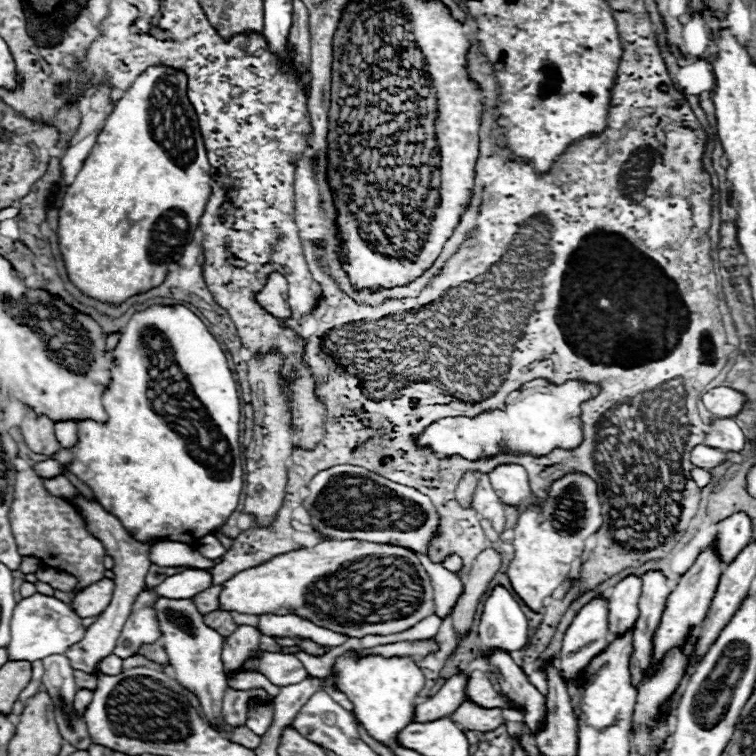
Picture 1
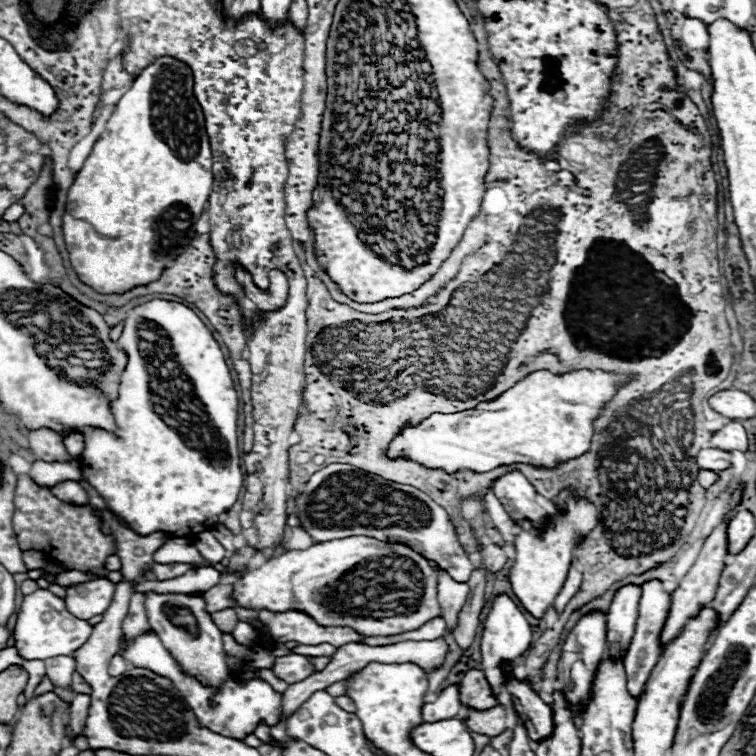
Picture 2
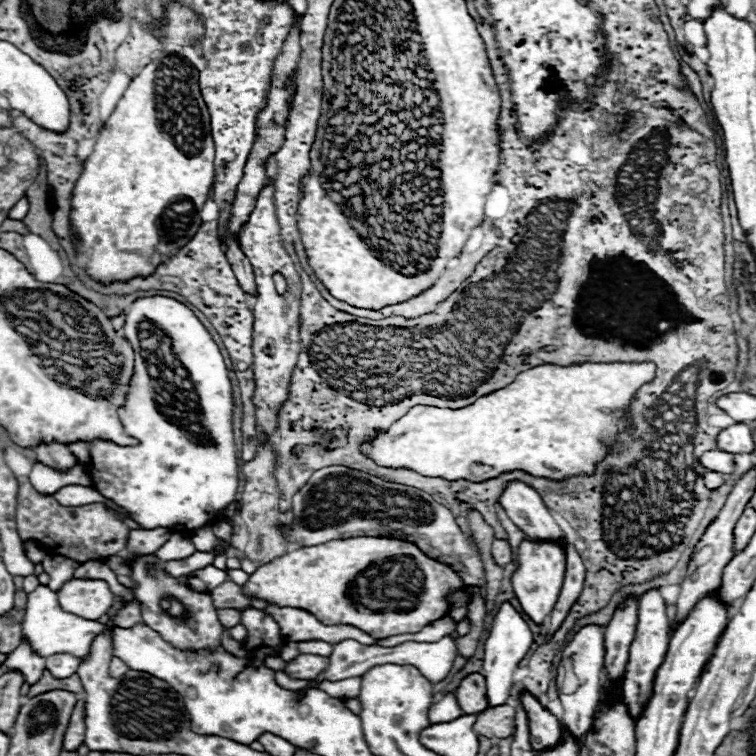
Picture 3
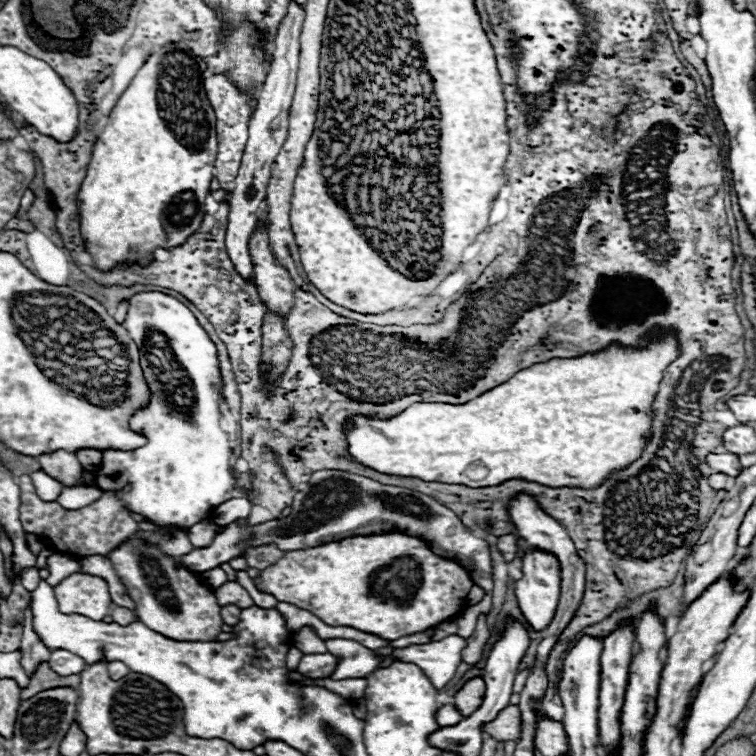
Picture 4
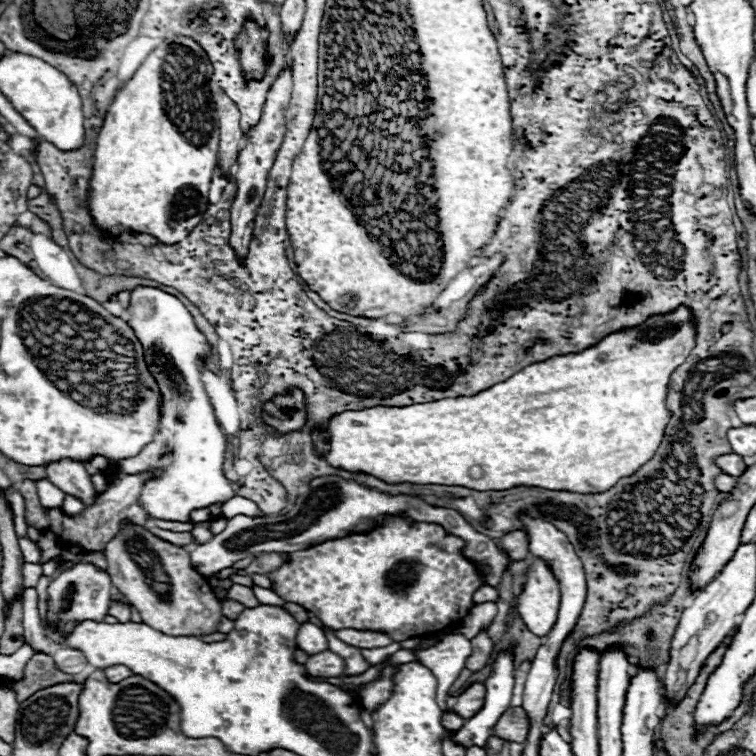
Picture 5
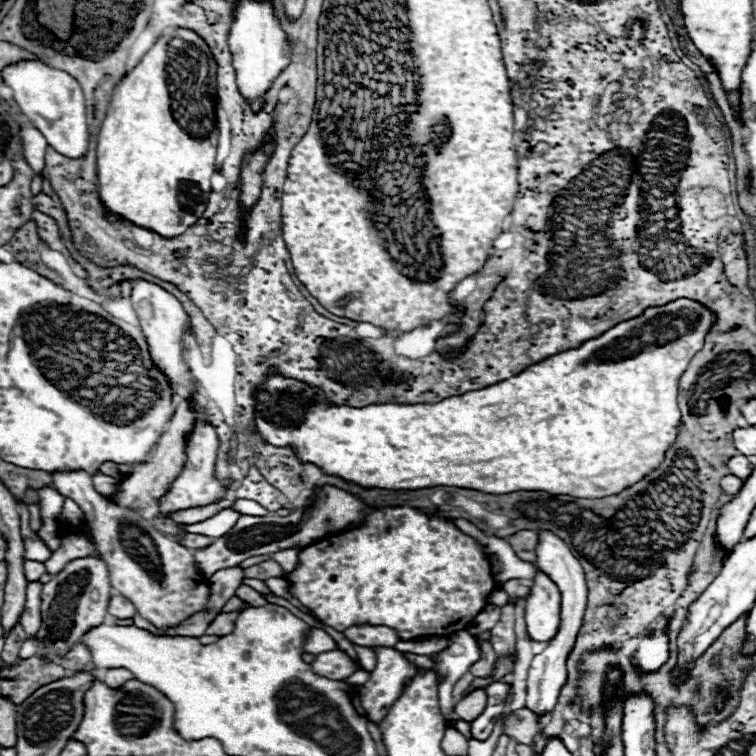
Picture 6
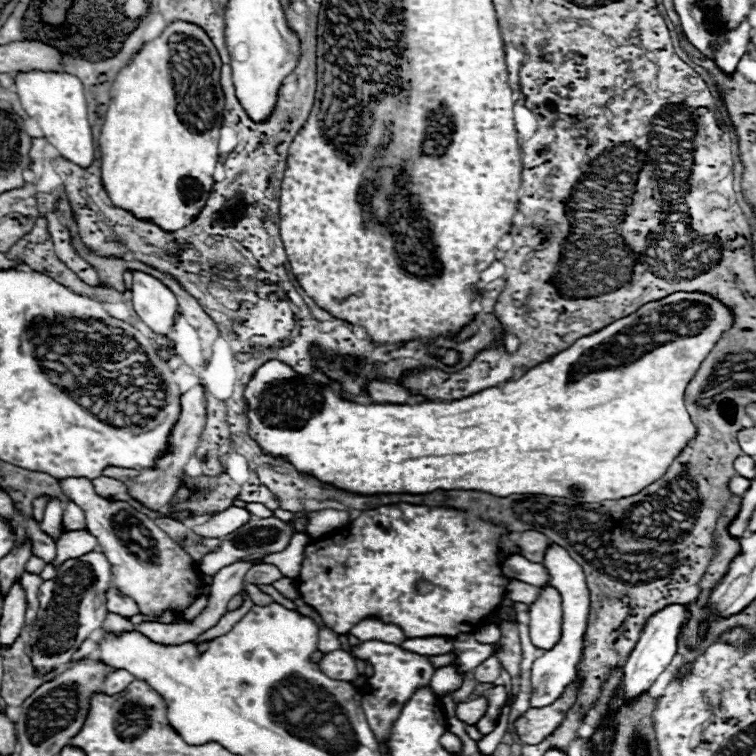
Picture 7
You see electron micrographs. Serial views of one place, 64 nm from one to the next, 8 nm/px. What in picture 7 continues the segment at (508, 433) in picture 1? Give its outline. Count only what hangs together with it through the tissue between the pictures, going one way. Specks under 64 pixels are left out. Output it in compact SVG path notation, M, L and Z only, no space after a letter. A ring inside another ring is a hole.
M674 292L662 300L644 304L638 312L616 320L614 324L592 332L584 338L578 338L576 344L558 352L550 360L530 368L520 380L506 382L502 388L488 388L484 392L452 400L452 402L420 402L420 404L356 404L350 400L340 398L330 386L316 382L310 376L298 376L286 362L282 360L268 360L262 364L250 378L248 386L244 388L244 402L246 402L246 416L250 420L250 436L258 442L264 454L274 458L282 458L288 464L294 464L298 472L306 476L314 476L322 484L336 486L338 490L360 494L360 496L374 496L374 494L430 494L436 490L480 490L494 496L512 496L512 494L544 494L544 496L560 496L560 498L574 498L578 502L602 502L602 500L620 500L634 496L640 488L646 488L660 480L670 464L682 454L686 444L694 440L696 426L686 410L684 392L690 380L696 376L700 362L712 352L716 342L732 328L734 314L724 306L718 298L712 298L702 292Z

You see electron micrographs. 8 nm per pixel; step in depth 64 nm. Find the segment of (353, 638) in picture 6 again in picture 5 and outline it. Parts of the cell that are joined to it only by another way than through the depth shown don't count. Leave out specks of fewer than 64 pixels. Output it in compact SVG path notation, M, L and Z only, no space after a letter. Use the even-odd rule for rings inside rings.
M344 628L344 630L334 630L334 636L338 636L340 640L346 640L348 644L354 644L358 648L382 648L382 646L388 646L394 642L388 634L376 632L376 630Z

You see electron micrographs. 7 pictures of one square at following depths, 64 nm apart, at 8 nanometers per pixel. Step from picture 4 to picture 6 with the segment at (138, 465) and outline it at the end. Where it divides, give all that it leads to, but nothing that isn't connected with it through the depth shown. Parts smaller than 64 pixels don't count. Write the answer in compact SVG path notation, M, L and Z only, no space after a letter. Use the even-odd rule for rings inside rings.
M136 280L134 282L134 290L132 290L132 306L134 306L134 312L140 320L140 326L142 326L142 332L146 334L146 340L148 340L148 348L150 348L150 356L154 360L154 364L170 376L172 380L172 390L174 394L178 396L188 396L188 394L194 394L194 386L188 386L184 388L180 382L188 380L190 378L190 370L188 366L184 364L184 356L182 356L182 334L186 328L190 328L190 322L188 322L188 316L182 308L182 304L164 288L160 288L158 284L152 284L152 282L146 282L146 280ZM198 420L196 428L194 428L194 434L190 436L190 442L188 442L188 462L186 462L182 474L174 480L172 490L160 502L160 512L162 514L184 510L184 508L206 506L206 504L212 504L214 500L226 496L222 482L218 478L214 478L216 450L218 450L218 438L216 438L214 428L212 426L206 426L204 420Z

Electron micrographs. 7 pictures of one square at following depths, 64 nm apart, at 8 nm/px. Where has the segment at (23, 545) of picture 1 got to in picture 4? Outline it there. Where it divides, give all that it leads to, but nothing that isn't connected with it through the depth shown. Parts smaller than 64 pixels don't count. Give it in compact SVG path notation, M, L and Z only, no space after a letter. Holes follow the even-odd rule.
M20 476L20 520L26 532L38 534L52 542L52 548L62 554L72 556L92 556L92 554L108 554L122 540L130 538L138 530L138 520L132 518L132 510L124 504L126 492L104 492L100 500L88 504L80 510L64 510L58 502L42 502L36 494L36 488L30 476Z

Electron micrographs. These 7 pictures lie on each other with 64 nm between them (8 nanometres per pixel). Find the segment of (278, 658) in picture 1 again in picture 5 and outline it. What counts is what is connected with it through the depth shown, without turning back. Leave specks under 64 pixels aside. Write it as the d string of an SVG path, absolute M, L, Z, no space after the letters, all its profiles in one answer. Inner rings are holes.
M330 650L310 656L304 666L312 676L322 676L322 678L340 678L346 668L342 656L330 652Z

